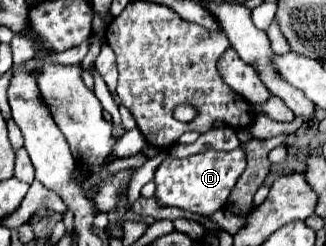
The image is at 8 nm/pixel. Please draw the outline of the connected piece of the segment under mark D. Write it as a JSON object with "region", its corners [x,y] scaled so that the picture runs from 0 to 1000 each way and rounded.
{"region":[[[739,602],[709,618],[660,618],[635,610],[574,642],[531,642],[525,626],[475,691],[475,813],[494,837],[543,837],[598,870],[653,870],[690,846],[696,797],[721,756],[727,724],[752,691],[752,618]]]}

